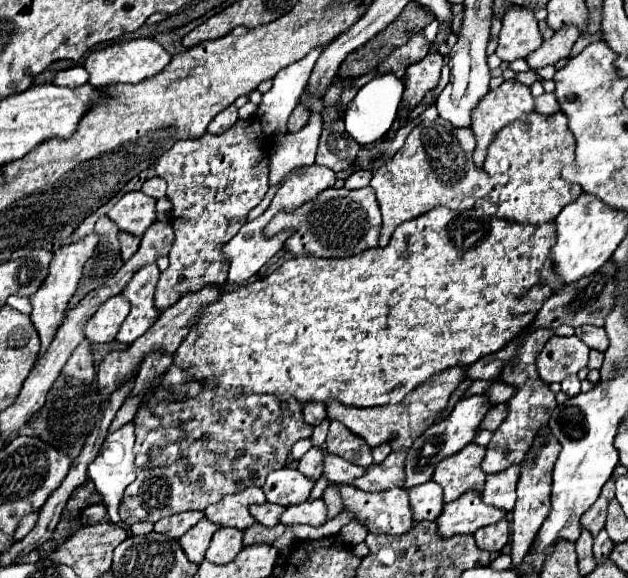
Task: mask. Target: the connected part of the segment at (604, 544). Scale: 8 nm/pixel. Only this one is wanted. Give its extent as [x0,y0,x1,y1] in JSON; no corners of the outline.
[594,529,612,561]

